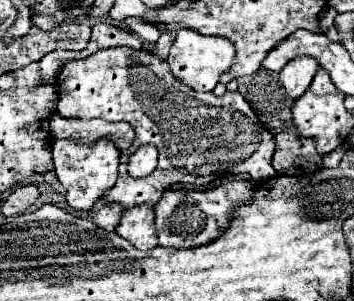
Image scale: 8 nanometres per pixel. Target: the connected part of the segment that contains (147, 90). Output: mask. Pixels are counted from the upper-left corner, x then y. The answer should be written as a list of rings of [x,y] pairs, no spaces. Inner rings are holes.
[[[113,47],[113,49],[97,51],[95,55],[81,61],[69,61],[63,65],[57,77],[57,89],[59,89],[57,111],[61,117],[71,117],[71,119],[101,117],[107,121],[125,121],[135,129],[137,135],[135,141],[123,153],[124,156],[121,156],[117,183],[109,193],[105,193],[107,201],[121,203],[125,209],[143,203],[155,205],[163,195],[163,191],[177,189],[177,185],[195,185],[199,189],[217,181],[219,177],[241,175],[241,173],[249,175],[253,181],[267,181],[275,177],[275,169],[271,167],[275,135],[269,133],[263,125],[259,125],[259,119],[253,113],[253,109],[247,105],[247,101],[237,91],[235,93],[227,91],[225,95],[217,97],[215,93],[197,93],[189,89],[171,75],[167,61],[157,59],[151,51]],[[145,143],[157,147],[159,154],[157,169],[147,177],[129,177],[127,167],[124,166],[130,155]]]

